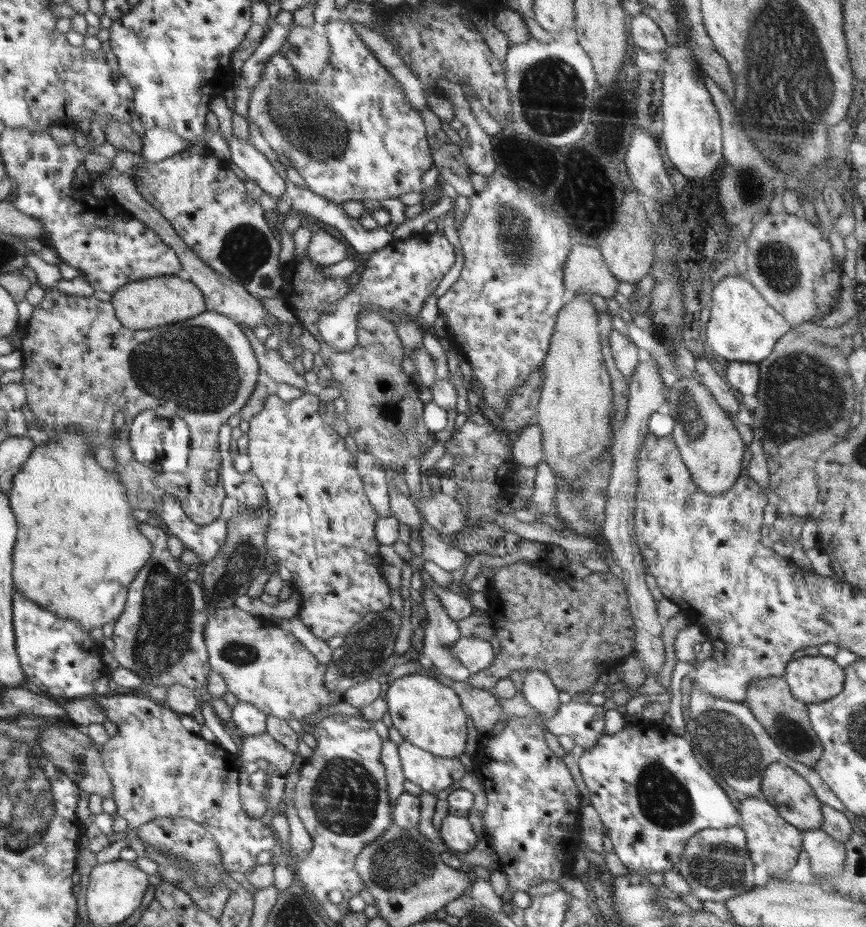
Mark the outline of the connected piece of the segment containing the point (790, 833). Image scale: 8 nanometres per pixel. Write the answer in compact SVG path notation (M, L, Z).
M756 797L740 800L739 810L741 821L740 826L746 835L749 857L754 865L764 864L768 868L768 874L776 877L776 880L784 881L790 870L797 864L799 855L803 852L802 830L792 826L782 818L778 811L767 801L762 802Z

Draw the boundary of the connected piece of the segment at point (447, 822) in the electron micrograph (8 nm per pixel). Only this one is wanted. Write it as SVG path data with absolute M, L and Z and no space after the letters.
M453 814L443 819L439 832L450 849L461 853L472 851L479 839L466 817Z

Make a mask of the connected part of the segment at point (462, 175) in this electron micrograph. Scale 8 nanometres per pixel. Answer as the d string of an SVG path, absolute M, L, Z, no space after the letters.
M426 106L420 113L431 146L433 165L439 170L440 182L451 184L457 194L462 196L476 196L482 192L487 185L487 175L470 170L462 156L461 147L452 143L442 129L442 115Z

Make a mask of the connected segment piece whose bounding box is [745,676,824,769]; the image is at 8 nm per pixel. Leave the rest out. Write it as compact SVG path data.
M771 676L751 680L746 687L745 701L748 702L756 720L772 737L782 754L792 761L792 764L800 763L806 768L814 768L824 748L811 728L807 704L791 693L784 677Z

